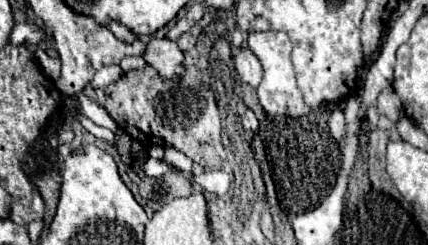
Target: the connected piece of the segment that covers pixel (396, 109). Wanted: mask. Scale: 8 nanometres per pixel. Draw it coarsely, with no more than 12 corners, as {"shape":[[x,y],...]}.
{"shape":[[391,87],[377,99],[377,109],[393,123],[403,117],[401,101]]}

